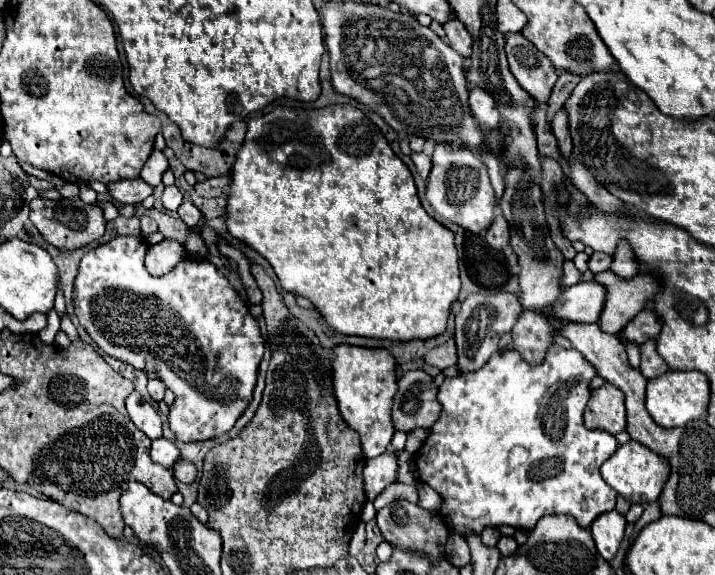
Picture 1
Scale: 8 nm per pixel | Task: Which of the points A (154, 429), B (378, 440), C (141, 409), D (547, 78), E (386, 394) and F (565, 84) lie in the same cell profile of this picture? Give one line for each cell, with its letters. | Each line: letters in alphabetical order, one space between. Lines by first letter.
A C
B E
D
F

